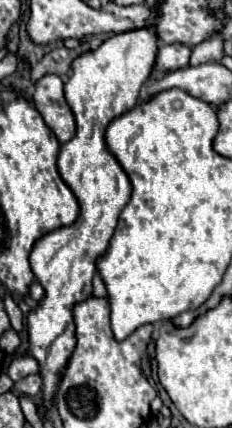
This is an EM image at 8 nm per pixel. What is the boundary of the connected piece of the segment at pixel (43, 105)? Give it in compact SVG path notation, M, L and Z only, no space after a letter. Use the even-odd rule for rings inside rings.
M46 75L36 83L34 105L42 113L46 125L56 133L60 143L66 143L74 137L74 113L64 99L64 83L58 75Z

